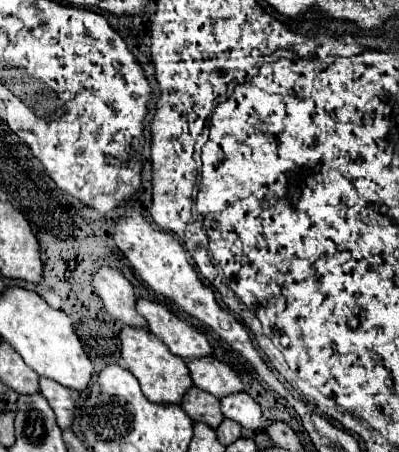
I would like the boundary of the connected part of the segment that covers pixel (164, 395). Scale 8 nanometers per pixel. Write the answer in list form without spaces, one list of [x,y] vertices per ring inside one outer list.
[[[125,325],[119,333],[119,339],[121,339],[121,357],[127,369],[141,383],[145,397],[153,403],[181,403],[183,393],[193,385],[187,363],[181,357],[173,355],[151,331],[143,327]]]

